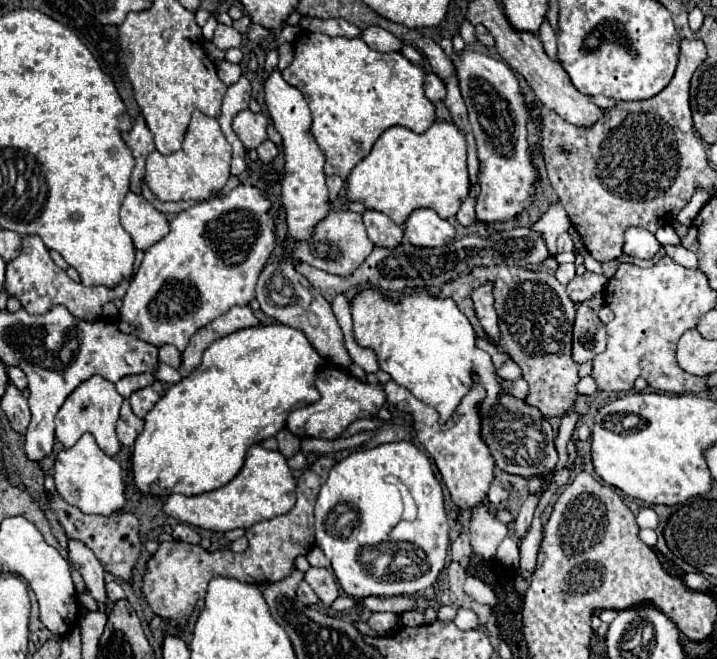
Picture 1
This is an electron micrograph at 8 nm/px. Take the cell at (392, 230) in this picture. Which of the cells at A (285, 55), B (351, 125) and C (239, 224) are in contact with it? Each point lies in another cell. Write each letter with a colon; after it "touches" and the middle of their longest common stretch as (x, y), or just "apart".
A: apart
B: apart
C: apart

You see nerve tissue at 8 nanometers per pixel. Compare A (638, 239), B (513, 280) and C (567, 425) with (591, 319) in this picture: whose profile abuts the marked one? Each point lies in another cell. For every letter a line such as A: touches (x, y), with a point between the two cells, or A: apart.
A: apart
B: touches (572, 338)
C: apart

